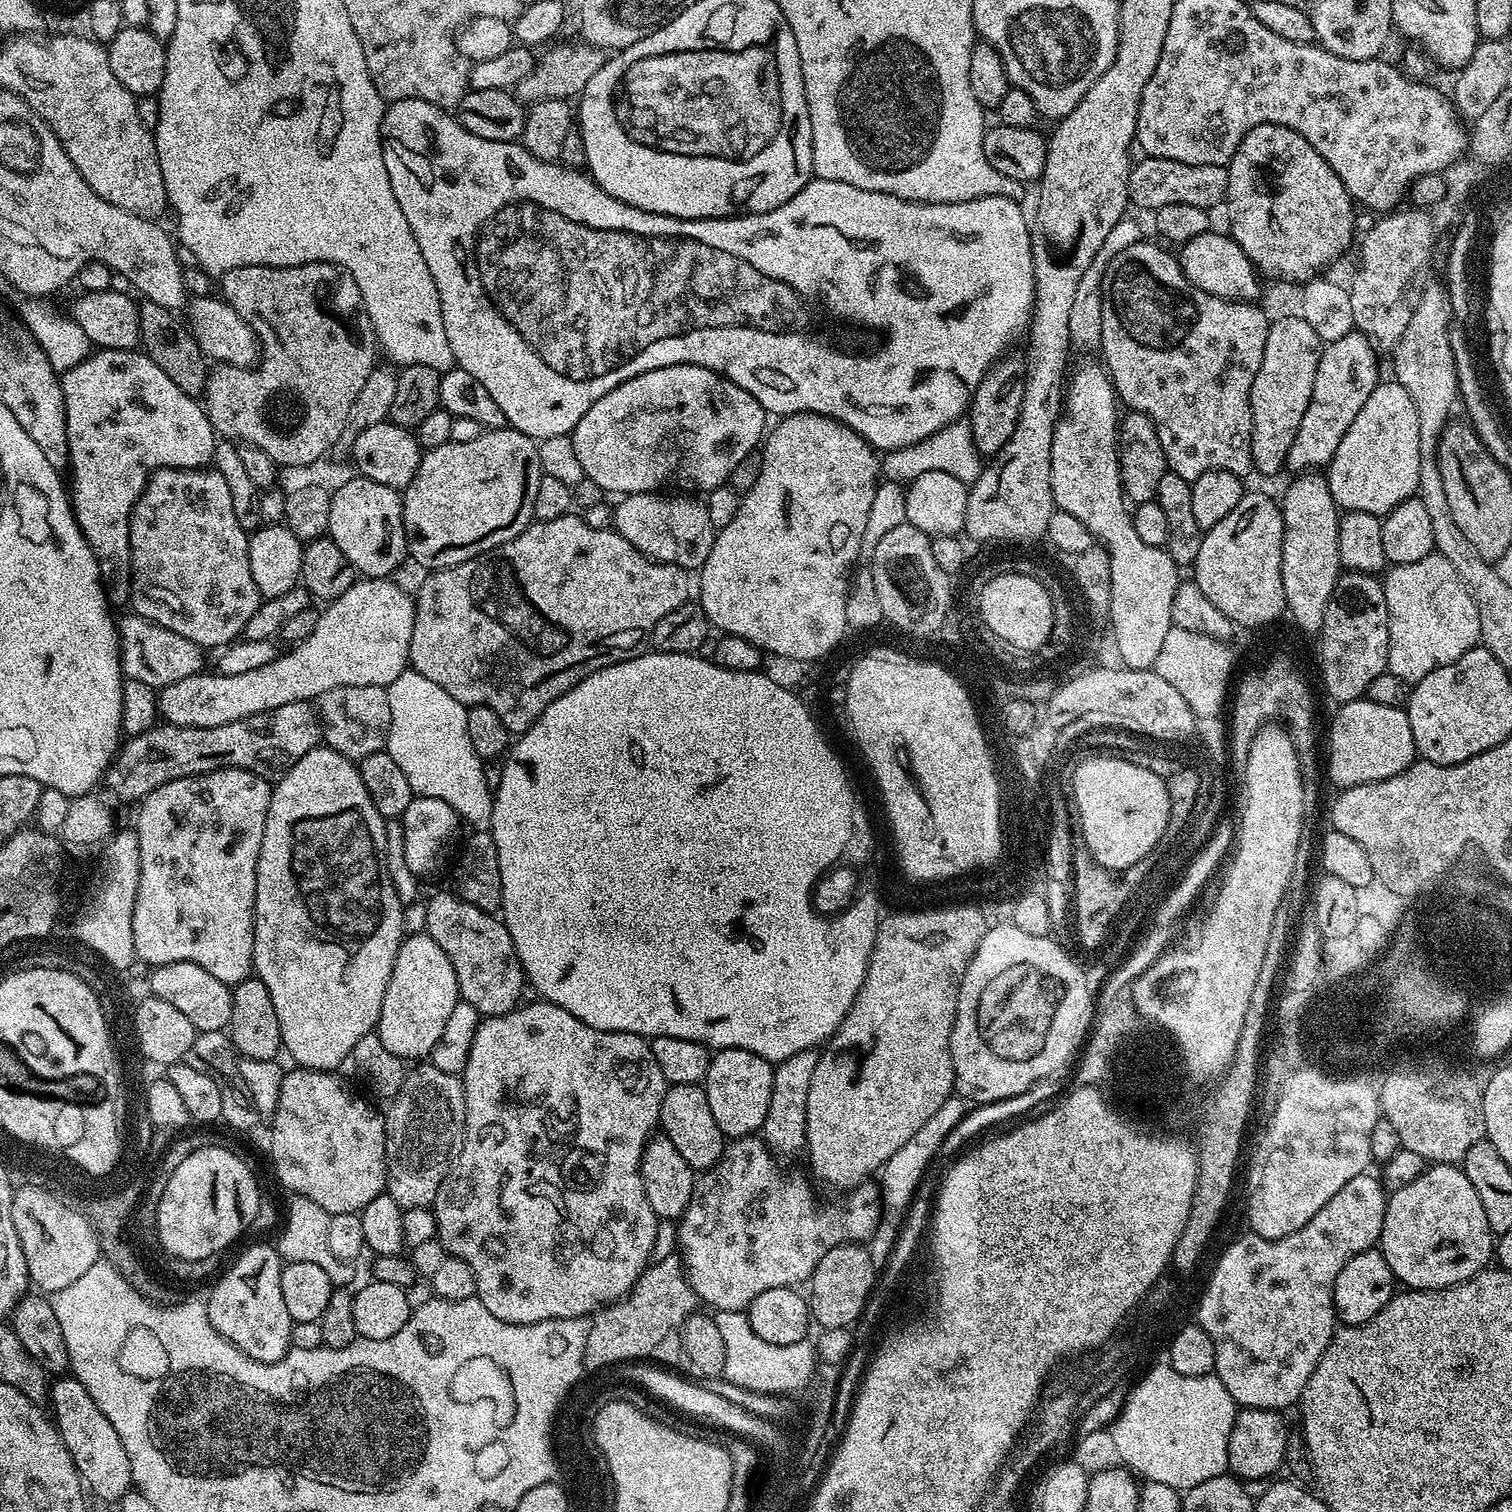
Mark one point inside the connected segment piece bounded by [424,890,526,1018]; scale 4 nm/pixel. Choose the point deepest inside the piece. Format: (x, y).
(487, 968)

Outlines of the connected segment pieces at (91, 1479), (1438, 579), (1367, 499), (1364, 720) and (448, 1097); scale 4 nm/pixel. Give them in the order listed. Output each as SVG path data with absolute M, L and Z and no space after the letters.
M56 1378L50 1384L51 1419L60 1433L60 1440L66 1446L76 1467L76 1473L87 1491L100 1500L118 1502L133 1487L130 1458L126 1458L126 1448L118 1430L110 1426L110 1418L98 1410L94 1398L86 1394L86 1386L75 1378Z
M1433 554L1418 562L1389 567L1387 572L1388 577L1385 575L1382 583L1390 626L1388 671L1415 682L1426 678L1430 670L1438 670L1438 666L1446 666L1477 647L1478 606L1462 578L1458 578L1458 570L1444 556Z
M1381 382L1376 385L1370 398L1366 398L1366 406L1358 410L1358 418L1350 422L1350 430L1346 430L1342 442L1338 442L1338 450L1332 463L1327 465L1326 479L1330 486L1330 494L1345 513L1365 512L1380 518L1394 510L1394 506L1398 506L1402 501L1417 495L1420 486L1419 469L1418 410L1414 410L1414 402L1401 384Z
M1361 698L1341 704L1335 709L1336 717L1332 720L1332 729L1328 732L1328 776L1337 785L1337 789L1353 788L1359 784L1369 784L1397 776L1413 764L1418 753L1414 746L1414 734L1410 734L1410 722L1404 708L1378 706L1378 702Z
M431 1062L407 1073L383 1117L386 1142L386 1192L401 1209L431 1205L454 1158L462 1150L466 1126L466 1094L460 1076L446 1074Z

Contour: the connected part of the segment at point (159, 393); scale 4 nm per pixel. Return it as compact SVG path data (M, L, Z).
M106 348L93 351L78 366L63 373L64 413L68 431L68 462L72 472L70 499L86 542L100 562L100 578L113 605L127 605L132 586L130 518L148 478L160 468L202 468L213 463L218 434L203 407L188 396L140 350Z

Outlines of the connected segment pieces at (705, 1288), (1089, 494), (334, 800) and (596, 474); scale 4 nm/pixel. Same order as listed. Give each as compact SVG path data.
M755 1135L741 1136L725 1143L724 1153L716 1165L703 1169L695 1177L690 1202L678 1219L678 1255L688 1284L696 1291L697 1297L703 1303L705 1300L716 1312L744 1312L763 1291L803 1285L829 1250L846 1243L863 1245L880 1224L882 1192L875 1183L857 1184L845 1195L848 1196L845 1200L816 1204L813 1181L800 1172L783 1172L775 1159L777 1157L763 1139Z
M1099 363L1084 364L1076 373L1071 373L1070 379L1066 384L1066 395L1062 405L1062 415L1060 421L1056 423L1056 433L1054 434L1054 446L1052 447L1052 498L1055 507L1059 511L1066 514L1074 514L1080 522L1086 525L1091 531L1093 537L1101 545L1108 549L1108 557L1111 560L1110 578L1112 579L1112 597L1110 598L1110 606L1106 610L1107 615L1112 615L1112 632L1116 635L1116 648L1120 651L1123 667L1125 668L1147 668L1151 669L1156 663L1158 654L1162 650L1162 642L1166 642L1166 634L1174 627L1172 623L1172 603L1174 602L1174 594L1176 588L1182 583L1182 576L1179 576L1178 565L1172 561L1172 557L1168 555L1164 548L1155 548L1154 546L1146 546L1146 542L1142 542L1142 538L1138 538L1138 530L1134 530L1134 522L1129 505L1126 503L1124 487L1120 484L1120 449L1118 447L1118 412L1116 416L1116 408L1118 409L1118 397L1112 382L1111 376Z
M317 746L310 750L310 754L306 754L293 768L289 768L287 772L279 777L280 781L275 781L272 789L272 797L270 798L270 806L266 814L266 826L262 830L262 846L258 854L258 862L256 863L256 917L254 918L254 950L252 951L252 967L254 969L255 979L260 980L266 986L268 997L272 1003L272 1009L278 1020L280 1027L280 1042L283 1051L289 1052L296 1059L295 1063L302 1068L313 1068L319 1072L336 1070L341 1067L346 1058L346 1054L350 1054L350 1050L354 1046L354 1042L358 1042L358 1038L362 1038L367 1032L373 1031L379 1025L380 1011L382 1010L382 998L386 998L386 986L390 986L390 974L394 970L394 958L400 949L400 943L404 941L406 935L404 931L404 910L401 905L398 894L394 894L394 886L388 877L388 871L384 865L384 847L386 846L386 834L384 833L385 817L378 814L378 810L374 806L374 802L370 798L370 794L366 790L366 786L360 777L359 767L348 757L338 754L333 748L327 746Z
M675 364L674 366L655 368L649 372L638 374L634 378L624 380L618 386L614 386L614 390L602 394L602 398L598 398L598 402L594 402L594 406L590 406L590 410L586 410L586 414L582 414L582 418L576 423L570 435L574 442L574 451L578 454L579 460L582 461L582 470L585 477L589 481L593 480L598 487L605 488L608 492L620 492L619 494L656 492L657 490L667 489L664 488L667 484L677 484L680 487L677 489L701 488L701 493L707 494L714 488L727 485L734 466L738 466L738 462L742 462L742 458L751 456L757 451L758 445L766 436L764 419L766 419L764 407L750 393L742 390L742 386L738 386L727 376L712 372L708 368L703 368L697 364Z

